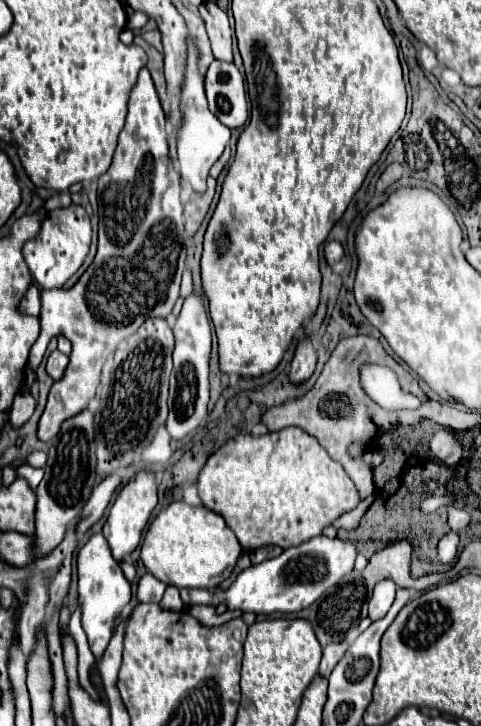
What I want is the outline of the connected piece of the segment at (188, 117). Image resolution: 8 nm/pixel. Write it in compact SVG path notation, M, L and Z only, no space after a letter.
M188 33L188 59L184 69L184 83L180 91L180 113L182 113L182 125L178 127L178 163L180 163L180 177L186 181L192 191L204 193L206 191L206 179L210 167L220 159L224 147L230 141L230 129L218 121L214 113L208 109L206 93L204 93L204 75L198 71L200 51L194 41L194 37Z

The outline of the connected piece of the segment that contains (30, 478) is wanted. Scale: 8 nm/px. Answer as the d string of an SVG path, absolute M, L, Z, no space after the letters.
M22 465L16 473L18 473L18 477L24 477L32 489L38 487L38 483L42 481L42 475L44 475L42 469L36 469L36 467L30 467L30 465Z

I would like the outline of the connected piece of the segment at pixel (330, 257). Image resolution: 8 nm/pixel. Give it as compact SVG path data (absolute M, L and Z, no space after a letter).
M328 241L324 245L324 257L326 257L326 261L328 261L330 267L334 263L338 263L342 259L342 255L344 255L344 249L342 249L342 245L338 241Z

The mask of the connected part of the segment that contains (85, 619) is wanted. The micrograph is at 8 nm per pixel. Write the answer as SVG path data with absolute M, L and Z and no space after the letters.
M102 533L92 535L90 541L78 551L78 591L80 591L80 603L82 603L82 627L88 635L94 657L100 659L112 637L114 617L130 601L130 583L124 577L118 561L114 563L114 557Z

